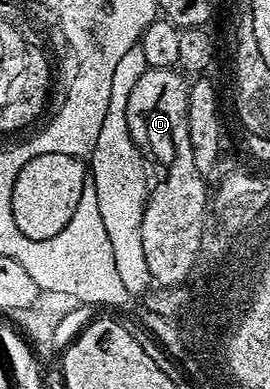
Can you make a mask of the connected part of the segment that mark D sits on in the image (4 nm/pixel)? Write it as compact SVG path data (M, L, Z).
M149 68L133 84L127 105L129 136L133 136L153 171L153 185L141 220L141 248L145 248L145 264L152 279L163 282L175 282L187 273L199 238L200 215L208 191L197 164L193 164L193 148L189 144L188 89L188 79L178 69Z

